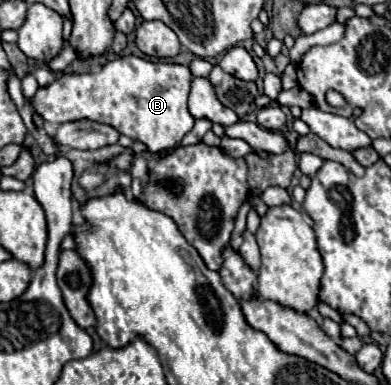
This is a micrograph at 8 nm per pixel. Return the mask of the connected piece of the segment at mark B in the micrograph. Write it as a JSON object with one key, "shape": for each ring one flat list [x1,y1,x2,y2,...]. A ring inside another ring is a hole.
{"shape":[[117,56,115,60,107,62,99,72,89,74,63,74,61,78,53,80,47,86,39,86,35,96,31,98,31,108,49,124,65,124,65,122,79,122,79,120,93,120,103,122,107,126,115,126,119,134,129,136,137,142,143,142,149,152,163,154,171,152,179,146,181,138,193,128,193,116,187,110,187,96,191,86,191,72,187,66,181,64,167,64,167,62,151,62,139,56]]}

